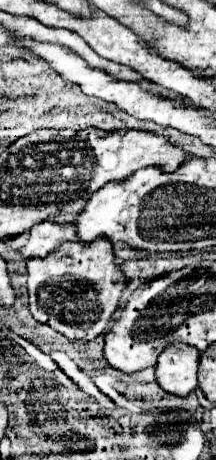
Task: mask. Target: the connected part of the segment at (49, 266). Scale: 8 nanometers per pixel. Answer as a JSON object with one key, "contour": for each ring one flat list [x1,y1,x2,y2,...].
{"contour":[[98,239,90,245,66,241,42,259,28,259,26,267,30,313,38,323,50,325,68,339,82,341,94,341,106,331,126,287,124,273,114,263,112,243,108,239]]}

